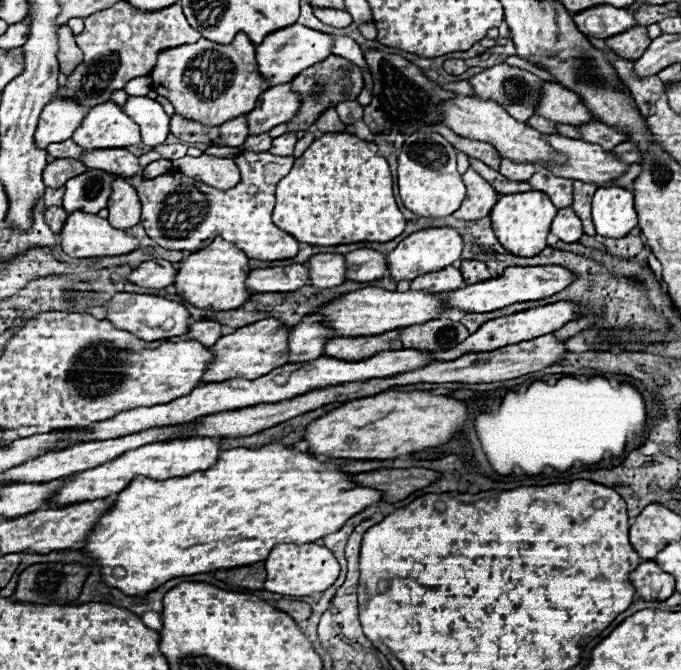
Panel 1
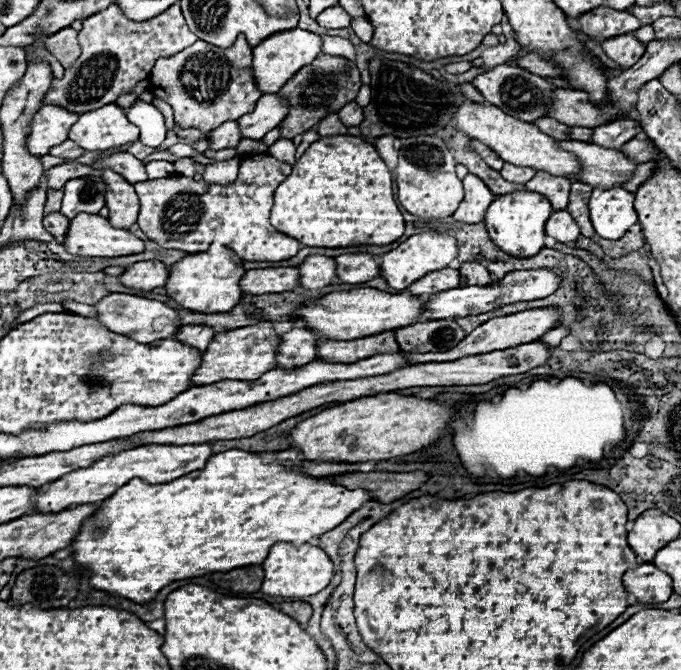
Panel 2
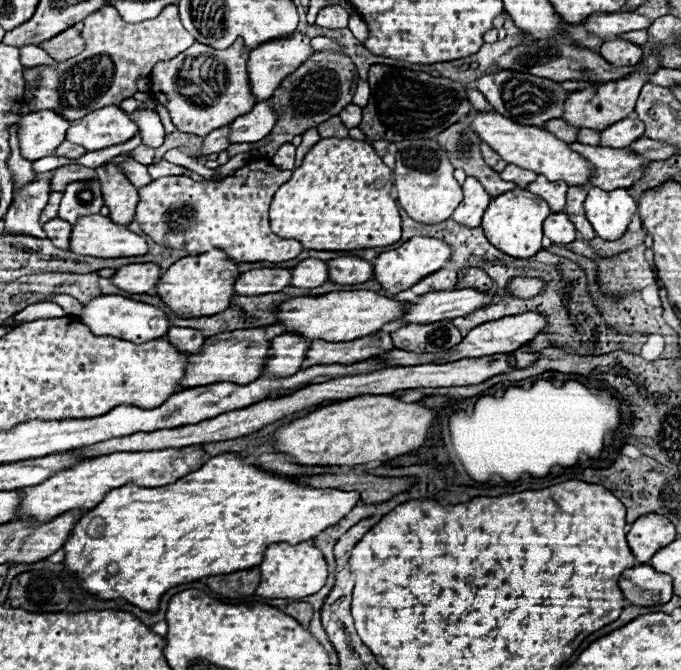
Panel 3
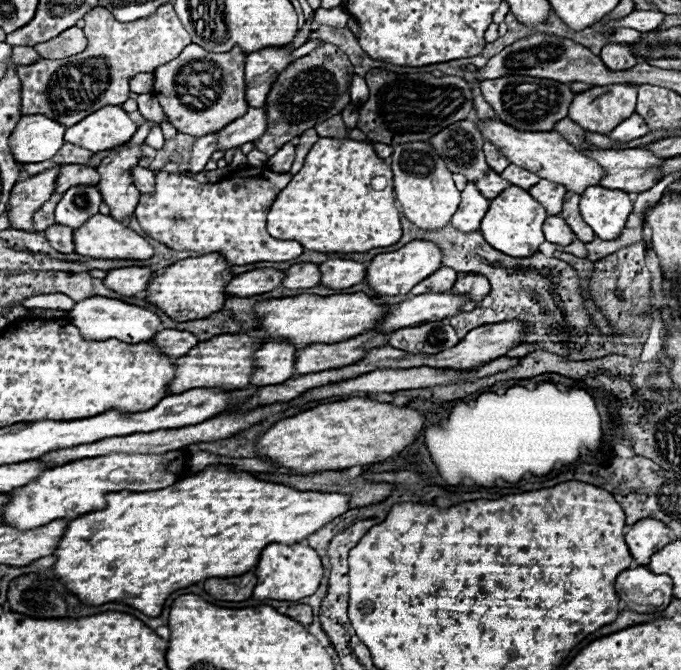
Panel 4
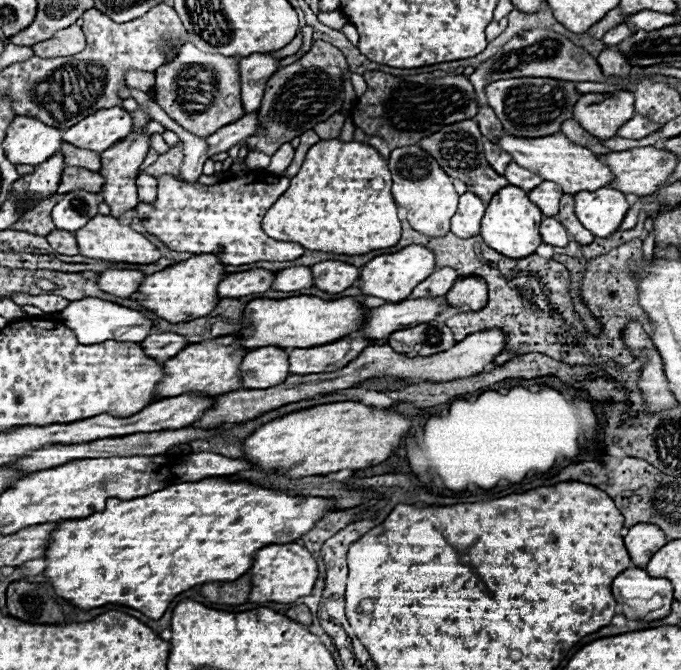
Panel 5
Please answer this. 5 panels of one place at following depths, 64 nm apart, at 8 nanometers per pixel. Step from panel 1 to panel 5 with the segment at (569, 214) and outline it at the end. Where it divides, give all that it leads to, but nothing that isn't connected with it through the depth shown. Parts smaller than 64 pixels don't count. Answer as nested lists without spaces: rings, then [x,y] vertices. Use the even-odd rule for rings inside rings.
[[[544,218],[544,224],[540,226],[540,234],[542,240],[552,246],[566,246],[570,242],[566,228],[556,218]]]

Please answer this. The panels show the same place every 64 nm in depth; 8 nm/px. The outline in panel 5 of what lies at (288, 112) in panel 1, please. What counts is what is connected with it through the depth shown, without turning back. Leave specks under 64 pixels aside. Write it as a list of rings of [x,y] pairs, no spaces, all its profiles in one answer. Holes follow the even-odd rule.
[[[250,112],[240,120],[220,128],[212,136],[208,136],[208,154],[214,156],[218,152],[228,152],[232,146],[244,144],[256,132],[258,132],[258,112]]]

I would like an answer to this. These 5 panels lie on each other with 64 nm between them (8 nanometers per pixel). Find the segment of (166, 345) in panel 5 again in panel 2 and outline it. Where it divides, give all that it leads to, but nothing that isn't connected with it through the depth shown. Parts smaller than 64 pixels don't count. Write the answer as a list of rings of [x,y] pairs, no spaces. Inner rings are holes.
[[[188,324],[182,326],[180,332],[174,336],[176,340],[184,342],[184,344],[194,344],[194,348],[198,348],[200,352],[204,352],[208,348],[208,344],[214,338],[214,328],[212,326],[202,326],[202,324]]]

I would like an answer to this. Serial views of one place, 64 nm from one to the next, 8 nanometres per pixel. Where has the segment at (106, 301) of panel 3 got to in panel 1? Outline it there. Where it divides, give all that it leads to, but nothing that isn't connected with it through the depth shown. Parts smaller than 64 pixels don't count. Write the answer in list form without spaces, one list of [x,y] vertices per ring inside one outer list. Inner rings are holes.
[[[118,292],[108,304],[108,320],[116,324],[116,328],[126,328],[128,332],[140,336],[142,340],[160,340],[170,336],[182,336],[190,328],[190,312],[182,302],[166,300],[154,294],[132,294],[132,292]]]

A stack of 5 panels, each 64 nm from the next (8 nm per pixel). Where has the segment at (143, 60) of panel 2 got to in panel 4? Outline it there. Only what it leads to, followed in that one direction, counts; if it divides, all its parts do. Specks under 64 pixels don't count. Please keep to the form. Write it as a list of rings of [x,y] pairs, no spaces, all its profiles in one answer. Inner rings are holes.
[[[164,4],[156,14],[136,22],[118,22],[110,10],[96,6],[84,16],[84,22],[88,38],[84,52],[66,60],[42,58],[28,66],[16,66],[22,82],[22,114],[46,114],[64,126],[72,126],[102,106],[124,104],[130,98],[132,76],[152,72],[192,44],[172,4]]]

